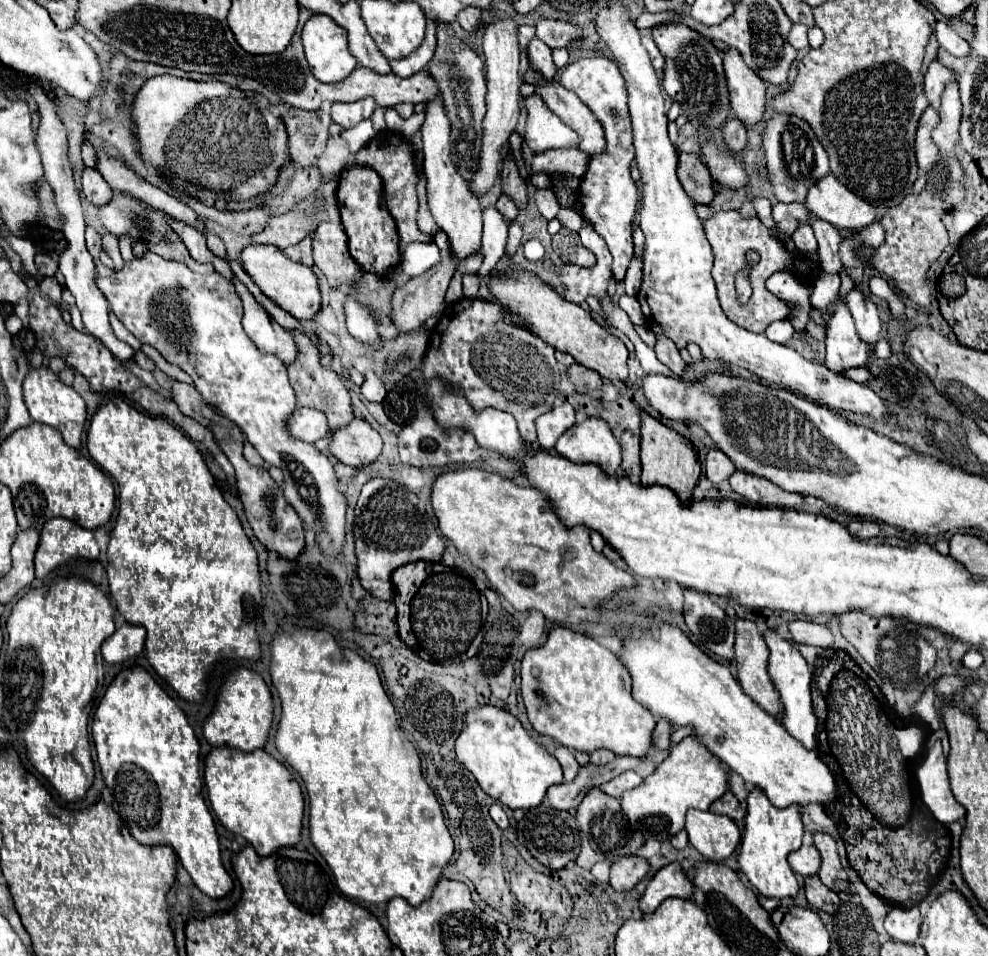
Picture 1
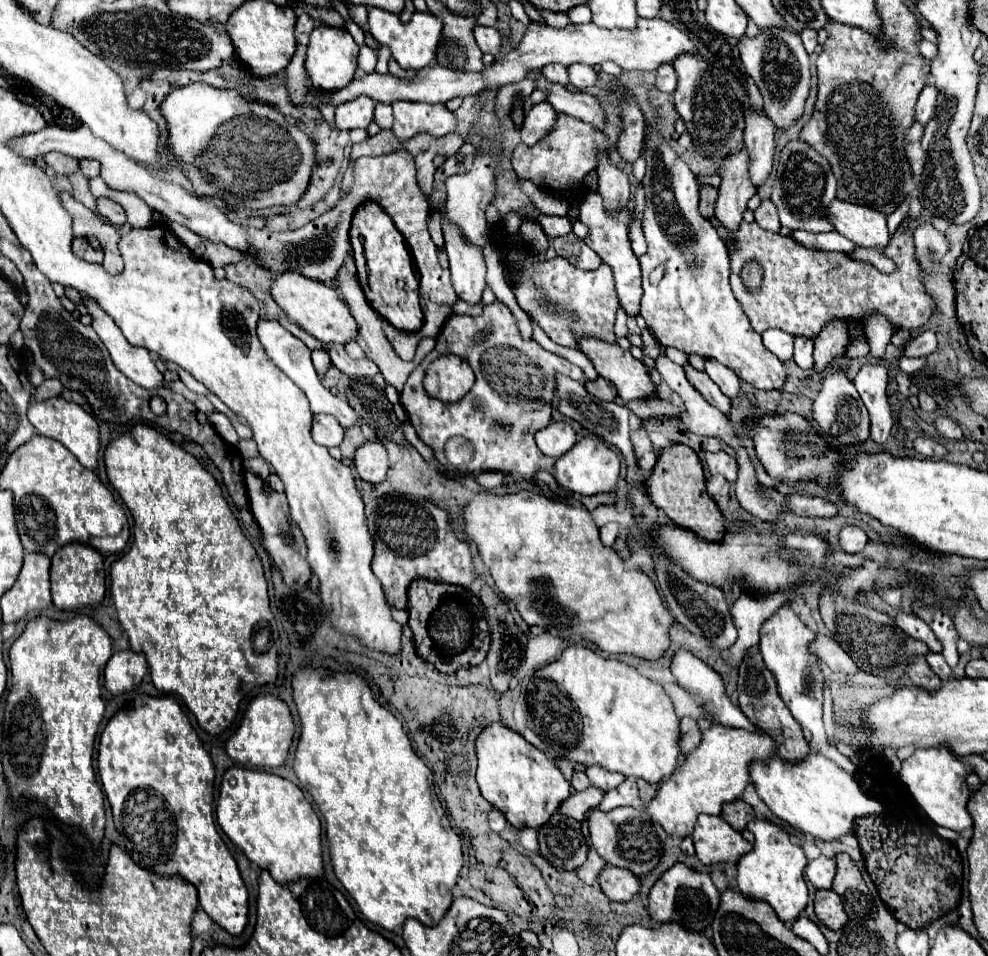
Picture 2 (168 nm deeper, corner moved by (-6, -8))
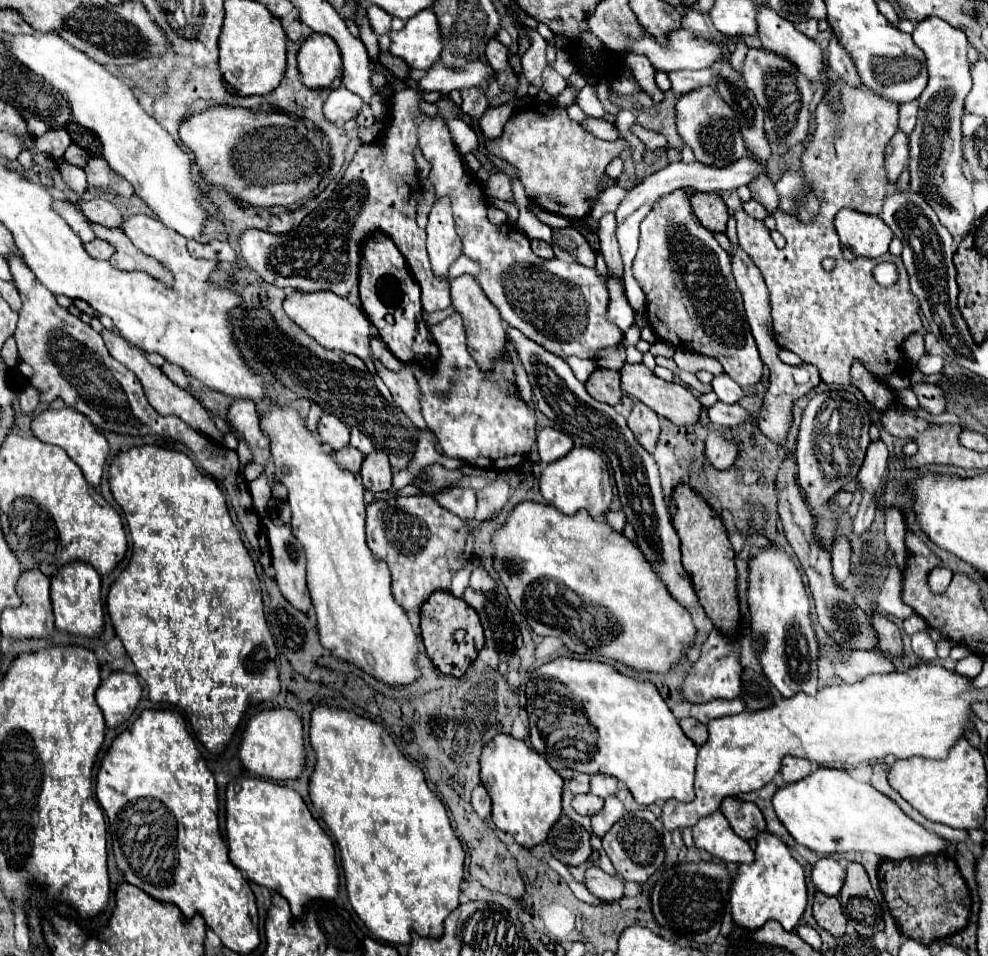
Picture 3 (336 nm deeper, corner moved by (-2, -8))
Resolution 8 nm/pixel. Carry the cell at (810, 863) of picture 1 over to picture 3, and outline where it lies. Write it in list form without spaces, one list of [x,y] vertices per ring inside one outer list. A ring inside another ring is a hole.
[[[832,857],[820,859],[812,869],[814,885],[818,887],[818,891],[830,897],[840,895],[840,889],[844,887],[844,877],[846,877],[846,867]]]

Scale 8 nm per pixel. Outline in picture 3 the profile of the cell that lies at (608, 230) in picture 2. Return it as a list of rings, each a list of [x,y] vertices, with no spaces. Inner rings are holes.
[[[608,279],[608,291],[610,291],[610,303],[608,303],[608,321],[612,321],[616,327],[626,331],[634,323],[634,309],[630,307],[624,291],[624,283],[616,279]]]

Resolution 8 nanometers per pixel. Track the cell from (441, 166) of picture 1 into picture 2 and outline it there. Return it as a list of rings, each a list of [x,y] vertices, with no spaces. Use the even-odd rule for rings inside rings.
[[[440,203],[440,215],[442,215],[442,231],[446,239],[446,253],[450,259],[450,273],[452,273],[452,285],[456,289],[456,295],[464,299],[470,305],[476,305],[482,299],[482,291],[486,285],[486,263],[482,249],[472,245],[470,241],[464,241],[464,235],[448,221],[448,215],[444,213],[444,203]]]

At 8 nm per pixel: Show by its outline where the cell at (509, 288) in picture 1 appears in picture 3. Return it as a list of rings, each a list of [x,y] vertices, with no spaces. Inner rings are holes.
[[[642,363],[636,365],[624,365],[622,371],[622,389],[630,395],[636,397],[638,401],[642,401],[644,405],[648,405],[652,411],[656,411],[660,417],[666,417],[668,421],[672,421],[674,425],[698,425],[700,423],[700,413],[702,413],[702,403],[698,401],[698,397],[692,395],[690,389],[686,389],[684,385],[678,383],[668,383],[658,379],[652,369],[648,369]]]

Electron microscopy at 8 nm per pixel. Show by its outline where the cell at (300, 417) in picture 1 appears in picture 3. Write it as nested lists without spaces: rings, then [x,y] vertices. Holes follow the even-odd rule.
[[[328,413],[322,415],[322,419],[320,419],[318,435],[334,451],[338,451],[350,443],[350,427],[344,425],[340,419],[336,419],[334,415],[328,415]]]

